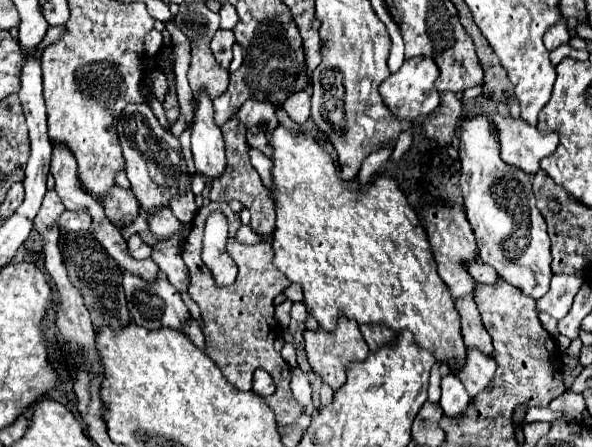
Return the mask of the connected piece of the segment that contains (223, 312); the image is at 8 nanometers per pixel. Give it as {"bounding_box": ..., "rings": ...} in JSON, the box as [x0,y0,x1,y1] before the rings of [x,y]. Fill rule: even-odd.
{"bounding_box":[183,201,297,425],"rings":[[[211,201],[207,207],[201,207],[197,211],[191,223],[191,233],[183,241],[183,261],[191,273],[189,297],[199,305],[199,311],[201,311],[201,321],[203,321],[201,331],[205,335],[207,357],[211,357],[219,365],[223,375],[241,391],[251,391],[251,373],[255,369],[265,369],[273,377],[277,387],[277,391],[271,397],[267,397],[265,403],[273,409],[277,425],[291,425],[297,417],[297,401],[289,389],[291,369],[287,363],[283,369],[283,359],[273,349],[273,341],[277,337],[277,319],[275,319],[273,299],[275,295],[285,291],[291,285],[291,281],[287,281],[287,277],[283,277],[283,273],[279,273],[279,269],[271,265],[271,257],[273,257],[271,235],[263,237],[263,241],[257,245],[243,245],[235,241],[235,233],[239,227],[241,227],[241,217],[231,211],[229,203]],[[215,209],[223,211],[229,217],[229,253],[239,265],[237,279],[229,287],[215,287],[209,269],[203,265],[199,257],[199,245],[203,239],[203,221]],[[205,299],[211,299],[211,301],[205,301]],[[215,325],[219,325],[219,329],[215,329]]]}

